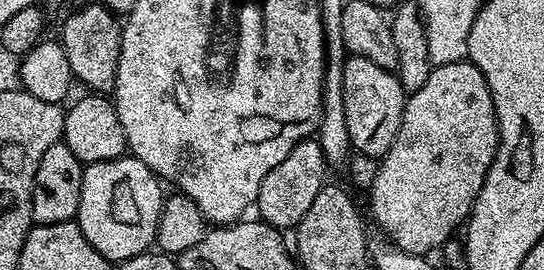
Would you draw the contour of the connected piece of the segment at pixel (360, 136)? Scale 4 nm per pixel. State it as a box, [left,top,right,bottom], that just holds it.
[344,55,408,160]

